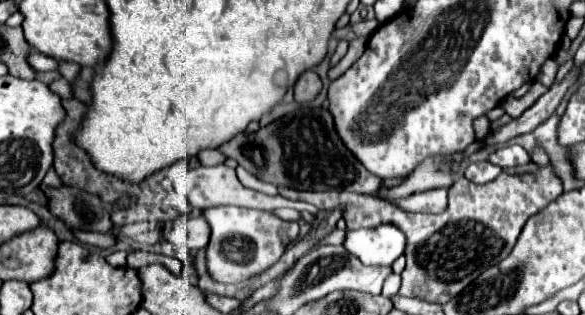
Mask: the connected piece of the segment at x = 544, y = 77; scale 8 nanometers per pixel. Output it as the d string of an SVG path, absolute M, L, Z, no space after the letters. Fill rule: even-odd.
M549 58L543 66L541 66L541 72L537 76L537 82L541 82L543 86L551 86L553 80L555 80L555 74L557 74L557 62L553 58Z

